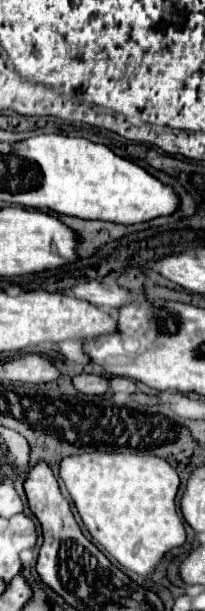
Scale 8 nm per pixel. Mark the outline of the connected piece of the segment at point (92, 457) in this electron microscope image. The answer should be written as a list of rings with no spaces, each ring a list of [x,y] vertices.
[[[97,449],[94,453],[64,457],[60,461],[60,477],[92,539],[102,545],[122,567],[138,575],[148,575],[150,571],[154,571],[166,551],[170,551],[172,547],[180,547],[186,541],[184,525],[176,513],[176,493],[180,487],[180,477],[164,459],[146,453],[106,453]]]

